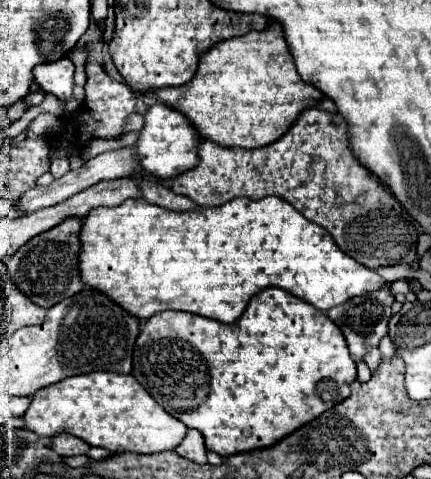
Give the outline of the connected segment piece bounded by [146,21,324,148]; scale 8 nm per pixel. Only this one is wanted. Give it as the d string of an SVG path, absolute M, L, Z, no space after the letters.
M276 21L262 32L248 32L244 36L218 42L200 58L196 74L188 84L148 90L146 96L152 96L154 100L160 100L166 106L178 110L190 120L190 124L204 140L212 140L224 148L260 148L264 144L272 144L286 134L302 110L324 98L318 88L304 82L296 72L294 60L282 36L282 26Z

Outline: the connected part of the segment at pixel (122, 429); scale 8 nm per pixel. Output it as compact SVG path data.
M118 372L80 374L38 390L24 414L24 424L38 436L66 432L82 438L90 446L100 446L110 452L140 454L174 450L188 430L162 406L156 406L156 400L130 374L124 376Z

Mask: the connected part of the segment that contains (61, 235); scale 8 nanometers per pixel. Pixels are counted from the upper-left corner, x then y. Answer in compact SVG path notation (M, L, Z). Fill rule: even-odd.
M76 216L64 218L58 226L28 240L24 246L20 246L20 250L16 250L16 254L4 260L16 288L20 288L34 304L48 308L48 306L54 306L56 302L62 302L68 296L74 296L84 288L84 282L80 278L82 222L84 218L76 218Z

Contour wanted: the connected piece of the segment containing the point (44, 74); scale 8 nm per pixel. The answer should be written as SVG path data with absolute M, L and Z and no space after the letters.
M68 58L50 62L50 64L38 64L34 70L34 80L40 84L44 92L54 94L62 102L72 100L74 90L74 64Z

